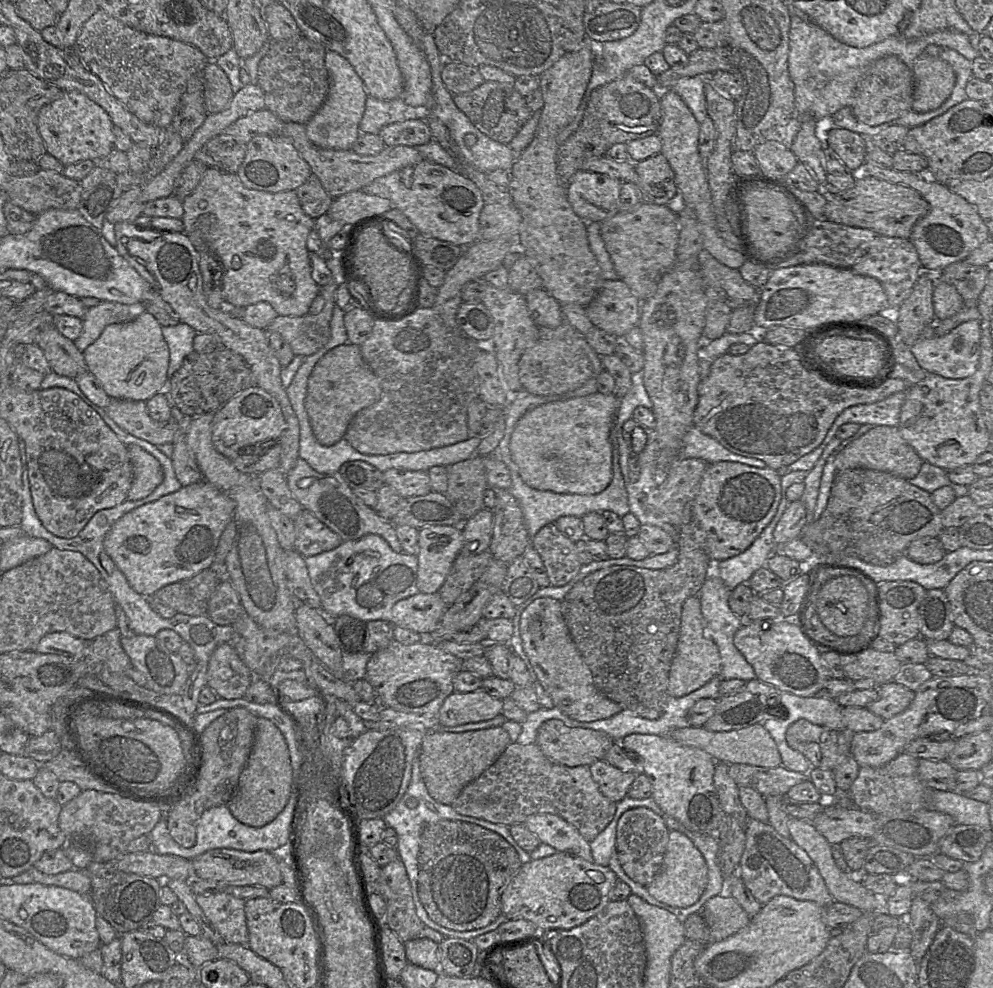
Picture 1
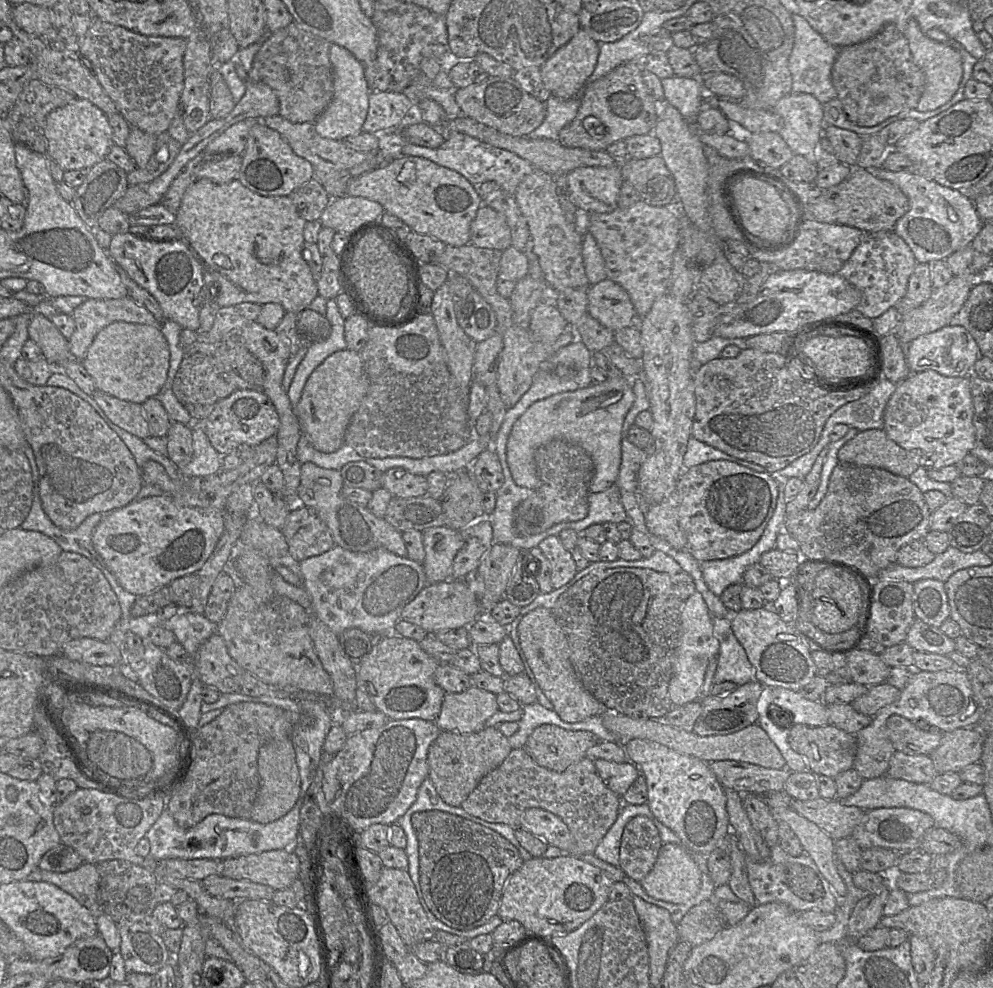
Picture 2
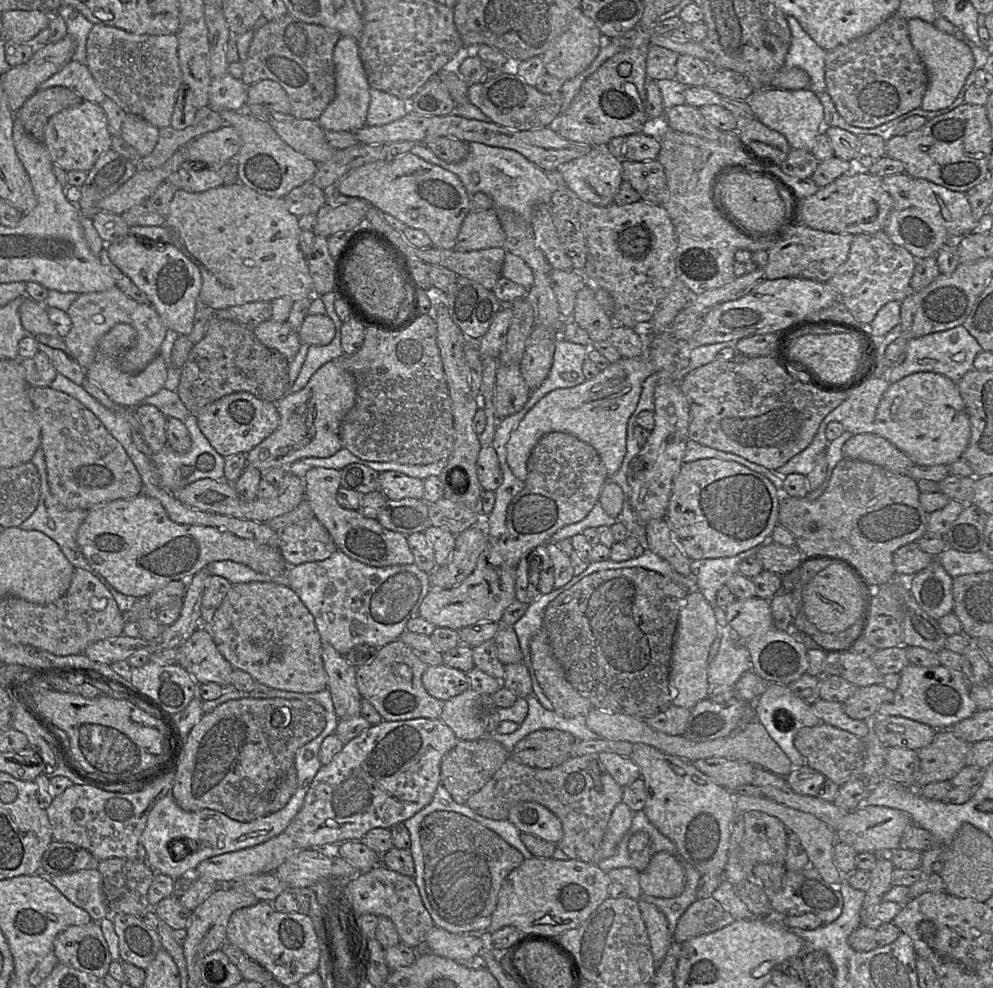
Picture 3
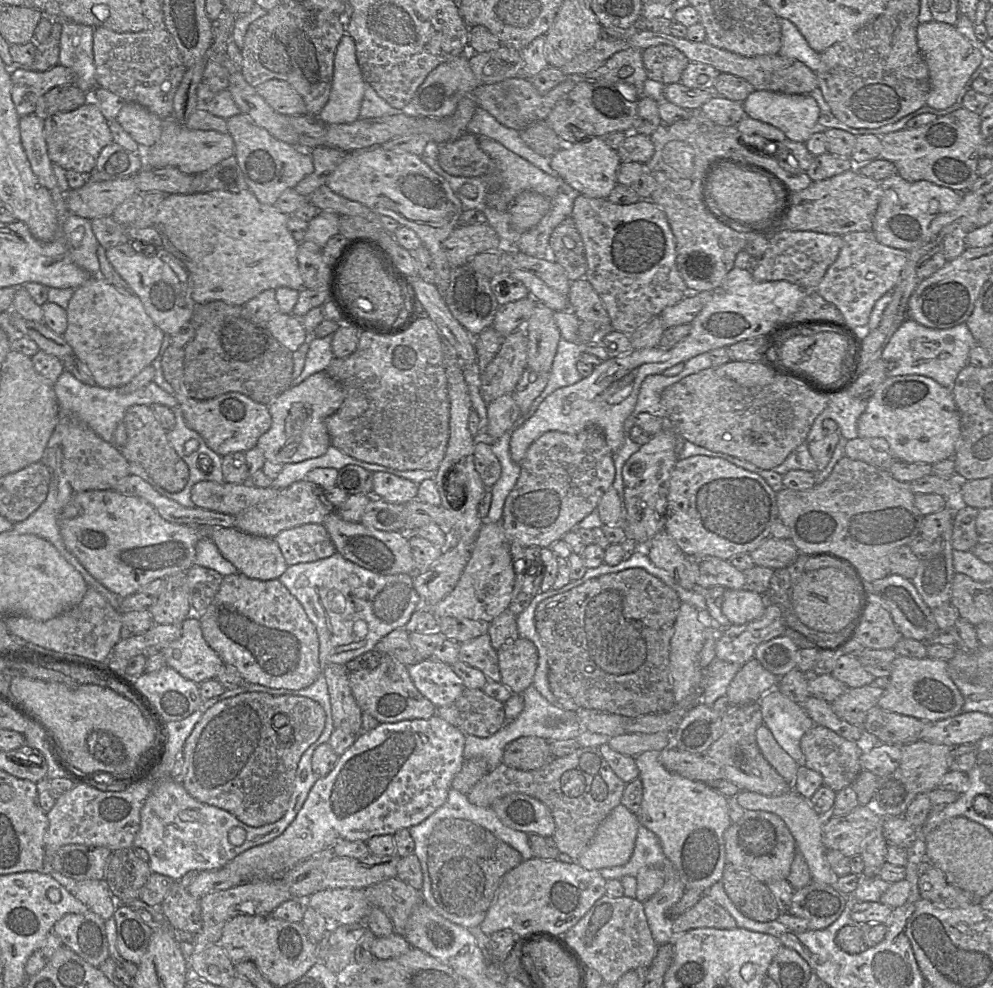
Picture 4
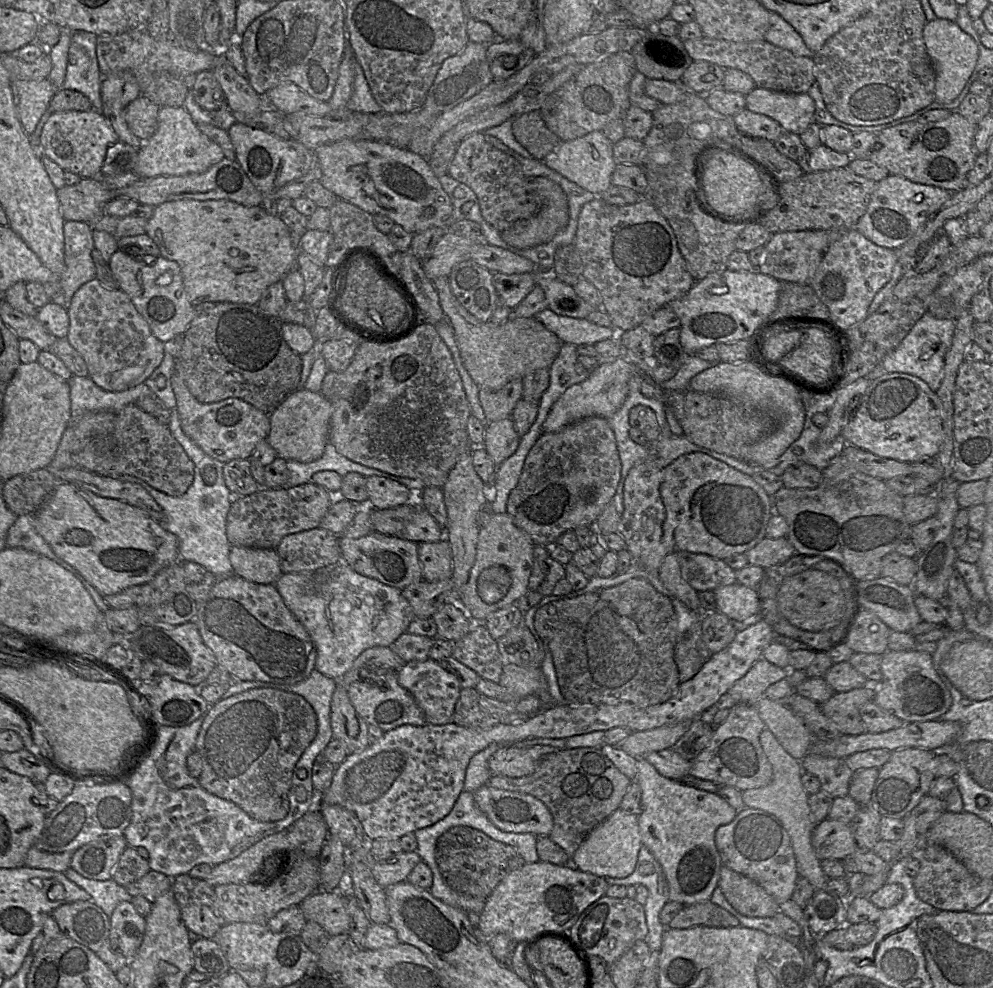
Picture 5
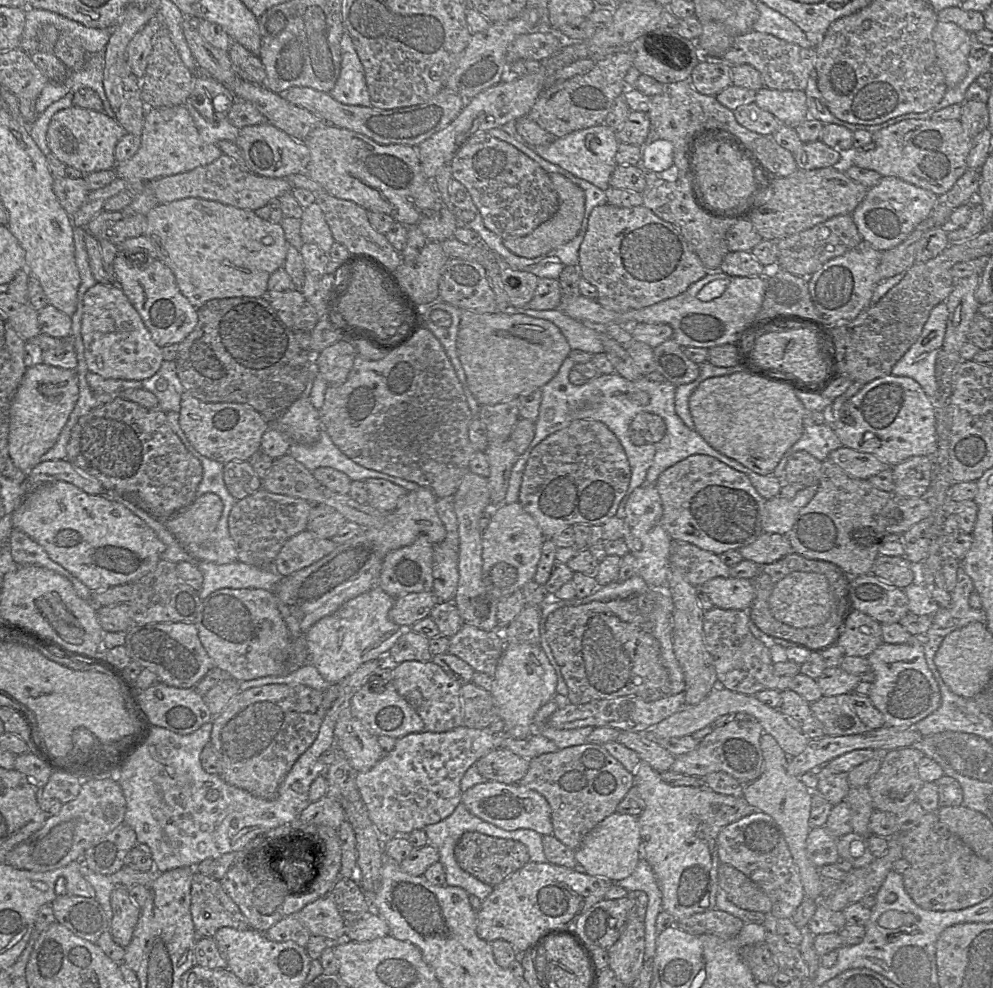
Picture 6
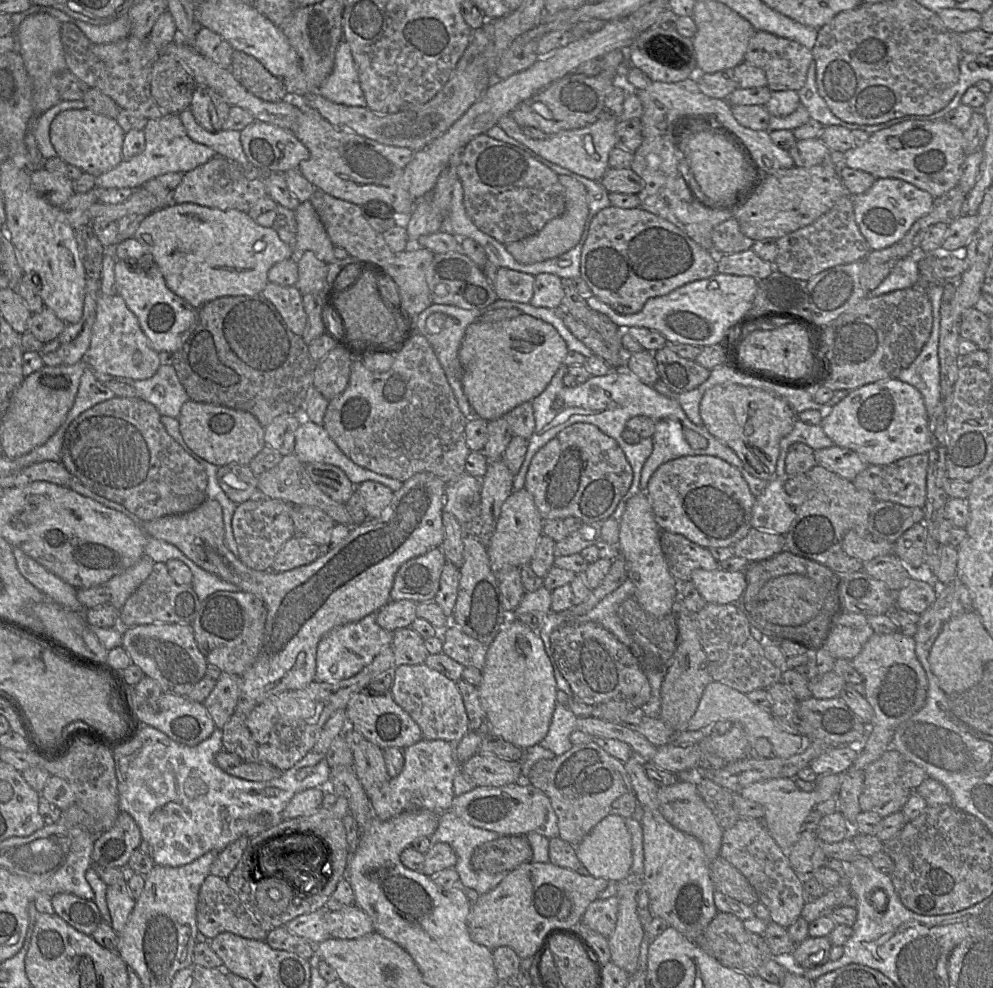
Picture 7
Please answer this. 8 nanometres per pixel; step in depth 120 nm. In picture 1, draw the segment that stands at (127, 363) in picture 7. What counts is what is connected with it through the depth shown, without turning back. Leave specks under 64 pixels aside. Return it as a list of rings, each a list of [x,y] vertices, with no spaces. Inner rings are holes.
[[[101,301],[98,305],[88,307],[82,319],[82,332],[73,341],[83,351],[92,344],[109,324],[127,322],[135,319],[145,310],[142,303],[121,304]]]

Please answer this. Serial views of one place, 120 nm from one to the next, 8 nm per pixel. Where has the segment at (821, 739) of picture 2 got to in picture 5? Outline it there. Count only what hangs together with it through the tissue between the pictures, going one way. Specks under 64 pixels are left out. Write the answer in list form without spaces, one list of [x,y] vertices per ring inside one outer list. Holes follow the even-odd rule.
[[[807,753],[801,760],[801,766],[804,771],[818,778],[821,790],[832,798],[849,794],[849,785],[854,772],[848,767],[845,759]]]

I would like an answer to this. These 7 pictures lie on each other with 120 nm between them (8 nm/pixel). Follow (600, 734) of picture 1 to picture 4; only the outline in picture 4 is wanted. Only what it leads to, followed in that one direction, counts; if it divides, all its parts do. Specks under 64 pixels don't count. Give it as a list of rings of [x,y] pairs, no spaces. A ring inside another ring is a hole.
[[[534,736],[518,738],[506,746],[502,763],[523,771],[539,769],[555,758],[549,742]]]

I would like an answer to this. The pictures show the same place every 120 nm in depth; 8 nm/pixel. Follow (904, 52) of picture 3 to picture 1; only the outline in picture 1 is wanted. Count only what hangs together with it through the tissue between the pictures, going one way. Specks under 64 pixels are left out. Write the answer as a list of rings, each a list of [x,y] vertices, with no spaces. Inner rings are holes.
[[[889,55],[879,58],[869,65],[858,82],[853,97],[853,114],[869,126],[897,119],[912,109],[914,87],[913,70],[899,57]]]

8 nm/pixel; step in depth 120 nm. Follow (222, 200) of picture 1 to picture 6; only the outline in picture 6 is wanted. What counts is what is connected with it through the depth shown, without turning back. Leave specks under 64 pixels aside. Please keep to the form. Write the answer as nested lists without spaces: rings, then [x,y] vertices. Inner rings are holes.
[[[184,198],[170,203],[158,204],[146,215],[144,235],[151,241],[155,248],[155,258],[164,263],[172,271],[179,290],[196,309],[212,299],[266,296],[268,292],[268,280],[274,271],[283,268],[288,251],[288,242],[281,224],[264,220],[252,210],[240,209],[201,198]]]

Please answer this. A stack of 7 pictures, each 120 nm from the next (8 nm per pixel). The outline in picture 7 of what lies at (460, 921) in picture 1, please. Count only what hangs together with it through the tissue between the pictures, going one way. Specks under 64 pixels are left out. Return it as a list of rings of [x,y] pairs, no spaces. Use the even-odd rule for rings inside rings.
[[[504,835],[475,848],[472,868],[488,874],[510,872],[532,861],[533,850],[526,835]]]

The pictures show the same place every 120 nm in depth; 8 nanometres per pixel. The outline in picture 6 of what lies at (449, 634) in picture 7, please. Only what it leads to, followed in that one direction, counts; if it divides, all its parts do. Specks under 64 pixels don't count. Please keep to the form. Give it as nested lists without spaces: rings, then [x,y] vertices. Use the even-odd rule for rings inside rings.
[[[463,624],[460,630],[449,637],[448,653],[468,663],[475,672],[482,672],[493,677],[506,645],[502,631],[485,631],[473,625]]]

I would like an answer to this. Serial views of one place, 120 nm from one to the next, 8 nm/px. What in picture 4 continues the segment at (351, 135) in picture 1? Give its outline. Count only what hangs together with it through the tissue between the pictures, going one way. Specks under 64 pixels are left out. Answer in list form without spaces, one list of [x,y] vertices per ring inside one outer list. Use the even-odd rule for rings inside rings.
[[[346,33],[334,58],[334,74],[328,102],[317,119],[325,125],[348,124],[360,117],[365,80],[358,65],[353,38]]]

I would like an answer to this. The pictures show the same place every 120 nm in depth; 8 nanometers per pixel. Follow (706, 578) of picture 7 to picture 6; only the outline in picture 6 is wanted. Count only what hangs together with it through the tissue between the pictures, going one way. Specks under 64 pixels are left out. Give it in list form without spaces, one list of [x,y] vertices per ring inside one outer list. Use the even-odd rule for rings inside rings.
[[[715,577],[706,581],[703,587],[714,607],[748,611],[755,598],[751,579]]]

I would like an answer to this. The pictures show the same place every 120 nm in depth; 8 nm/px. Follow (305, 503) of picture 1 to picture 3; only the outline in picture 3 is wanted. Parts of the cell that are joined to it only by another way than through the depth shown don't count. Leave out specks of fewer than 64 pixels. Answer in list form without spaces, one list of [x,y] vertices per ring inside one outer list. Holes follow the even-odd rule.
[[[315,467],[304,477],[305,500],[309,503],[314,517],[330,533],[337,549],[369,566],[385,567],[413,564],[414,557],[407,542],[407,536],[383,527],[377,519],[363,516],[358,510],[343,508],[337,502],[340,487],[340,471]]]

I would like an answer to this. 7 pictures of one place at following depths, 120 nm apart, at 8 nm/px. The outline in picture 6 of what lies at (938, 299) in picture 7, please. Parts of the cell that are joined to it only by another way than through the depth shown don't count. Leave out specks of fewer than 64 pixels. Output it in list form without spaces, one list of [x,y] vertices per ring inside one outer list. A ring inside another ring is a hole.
[[[945,301],[931,310],[919,338],[891,371],[894,376],[913,378],[930,398],[939,391],[936,362],[944,342],[947,321],[948,307]]]

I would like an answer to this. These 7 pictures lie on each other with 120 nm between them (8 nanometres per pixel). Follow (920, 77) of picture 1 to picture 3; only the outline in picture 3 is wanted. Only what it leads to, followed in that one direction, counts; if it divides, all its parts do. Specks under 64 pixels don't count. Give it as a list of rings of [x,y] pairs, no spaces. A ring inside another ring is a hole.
[[[920,18],[909,19],[908,30],[912,45],[924,62],[929,75],[929,85],[920,107],[926,111],[948,107],[957,98],[974,67],[974,56],[970,47],[953,35],[939,30],[933,23]]]

